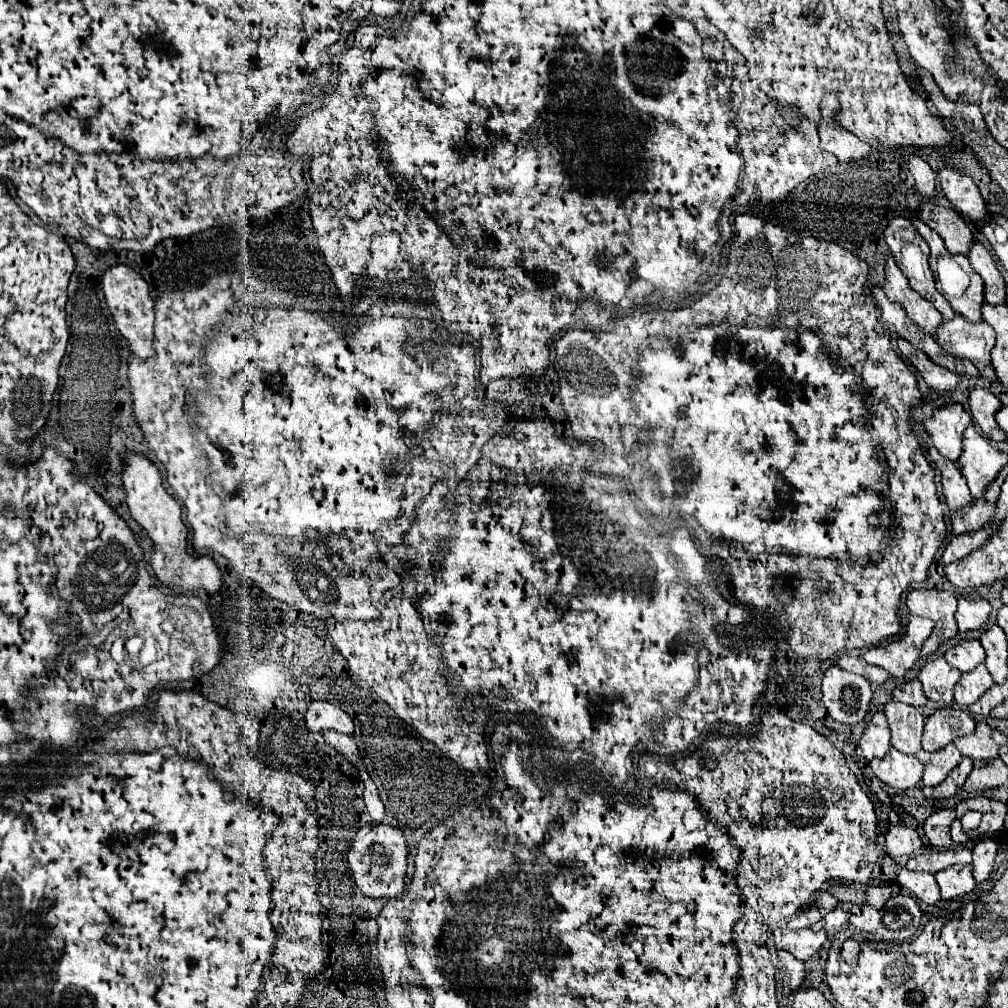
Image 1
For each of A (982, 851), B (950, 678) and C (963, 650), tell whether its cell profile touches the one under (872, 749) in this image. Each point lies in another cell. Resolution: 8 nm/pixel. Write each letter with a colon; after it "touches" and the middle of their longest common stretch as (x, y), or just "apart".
A: apart
B: apart
C: apart

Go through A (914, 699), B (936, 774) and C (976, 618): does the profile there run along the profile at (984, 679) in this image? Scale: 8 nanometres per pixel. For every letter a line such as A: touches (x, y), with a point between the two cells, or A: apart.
A: apart
B: apart
C: apart

